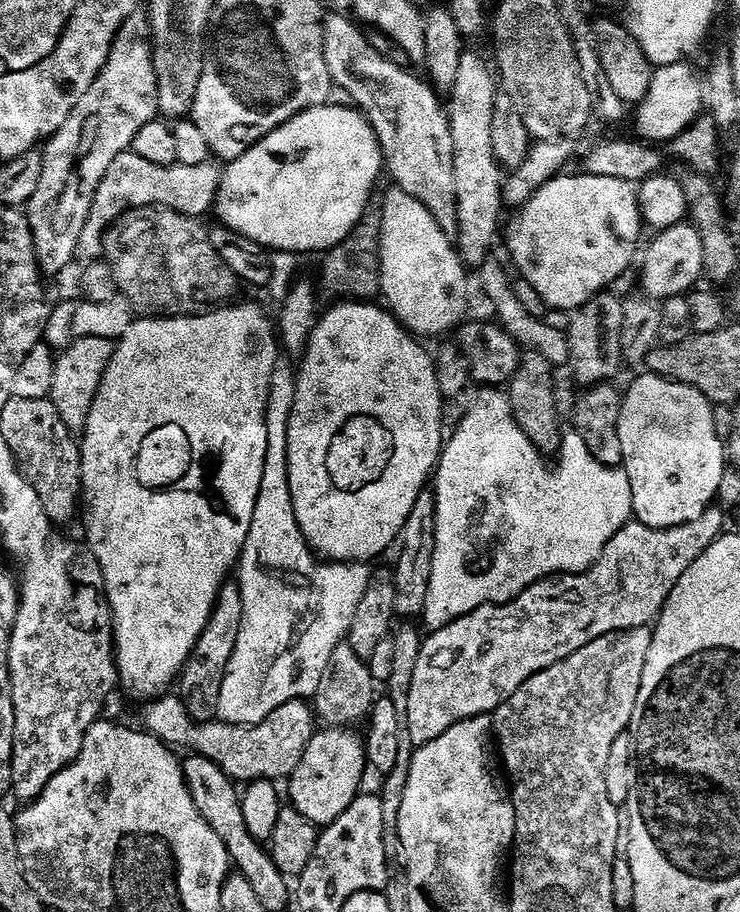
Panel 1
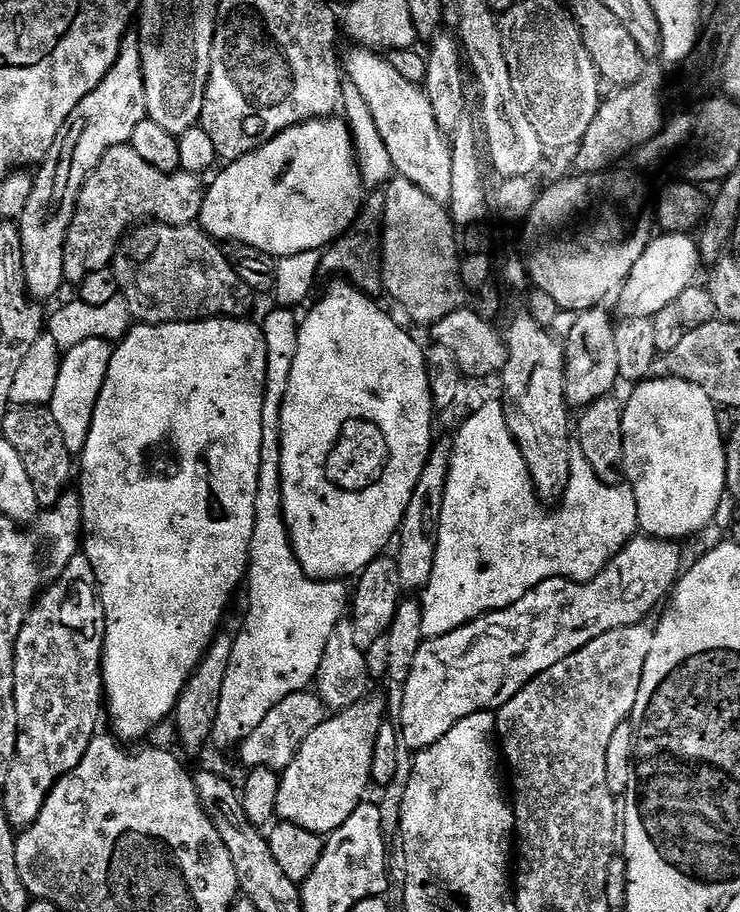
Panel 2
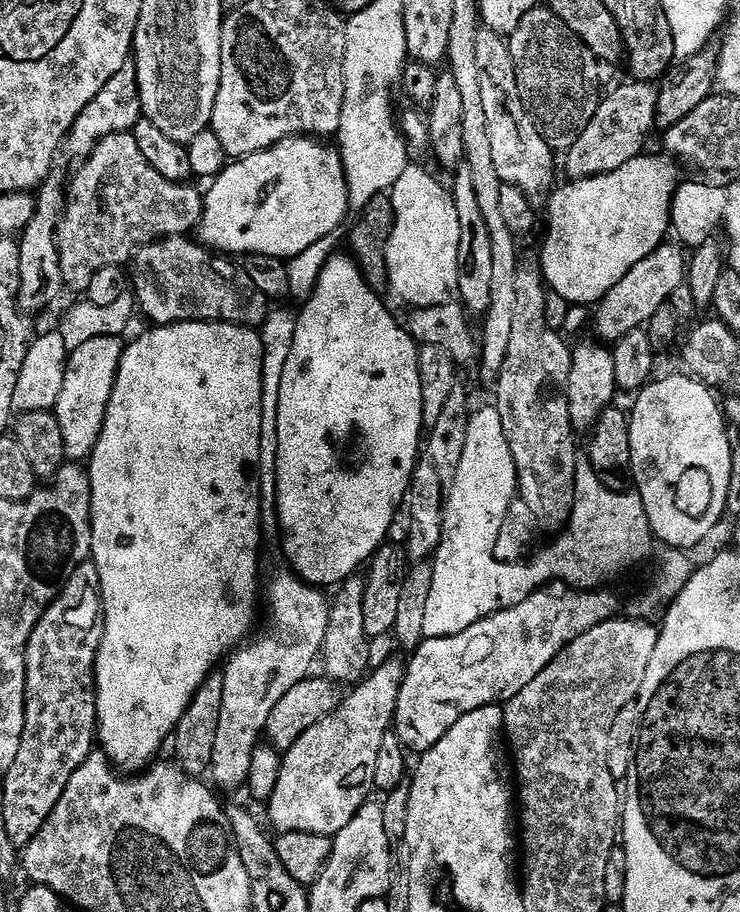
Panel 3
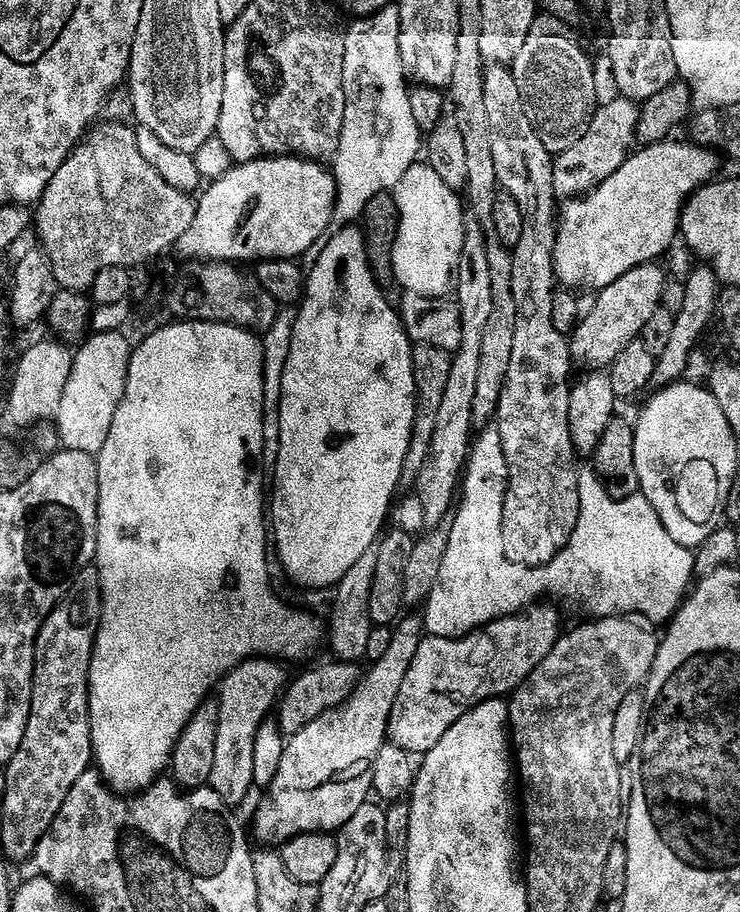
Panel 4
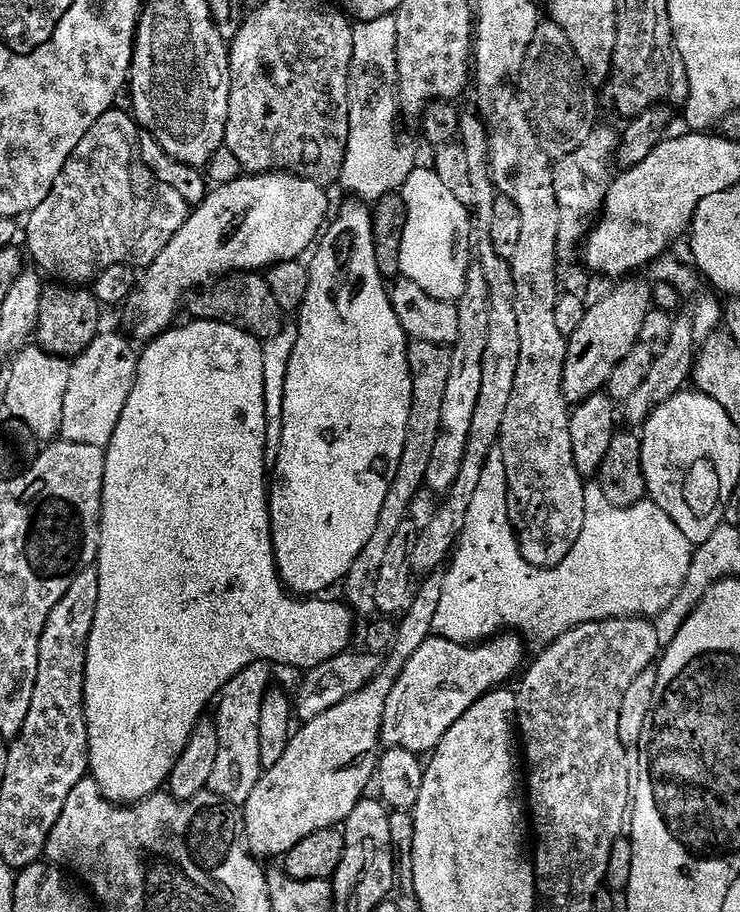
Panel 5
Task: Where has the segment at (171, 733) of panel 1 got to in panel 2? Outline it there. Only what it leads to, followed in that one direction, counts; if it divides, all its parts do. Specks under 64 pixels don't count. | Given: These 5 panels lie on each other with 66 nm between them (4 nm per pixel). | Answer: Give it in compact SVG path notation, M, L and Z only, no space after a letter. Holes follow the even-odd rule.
M315 691L295 692L282 698L282 702L278 702L278 706L274 706L274 710L270 710L270 714L262 718L262 722L258 722L258 730L254 730L254 734L247 736L238 745L240 760L245 764L245 769L288 768L296 749L302 746L302 742L306 742L306 738L310 738L313 730L318 730L324 719L326 719L326 709Z

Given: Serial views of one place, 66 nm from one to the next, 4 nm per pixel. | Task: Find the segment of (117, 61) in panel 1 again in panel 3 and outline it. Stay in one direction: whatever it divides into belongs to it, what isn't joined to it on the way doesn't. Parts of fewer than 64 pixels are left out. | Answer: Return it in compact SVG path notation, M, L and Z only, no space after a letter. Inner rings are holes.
M129 62L122 66L122 70L118 70L118 74L114 74L114 78L110 78L110 82L106 82L106 86L102 86L94 102L90 102L90 106L86 106L86 110L78 114L74 126L64 139L63 155L58 160L59 166L53 167L47 180L38 189L34 218L30 218L30 222L18 236L20 289L16 300L20 304L20 311L37 314L36 312L42 311L43 308L50 307L59 298L60 292L65 291L56 245L56 228L64 216L66 203L66 176L64 180L64 172L60 167L71 169L77 163L76 156L87 158L96 149L96 143L99 140L106 138L111 132L131 132L140 119L142 119L142 113L140 91L136 81L136 65Z

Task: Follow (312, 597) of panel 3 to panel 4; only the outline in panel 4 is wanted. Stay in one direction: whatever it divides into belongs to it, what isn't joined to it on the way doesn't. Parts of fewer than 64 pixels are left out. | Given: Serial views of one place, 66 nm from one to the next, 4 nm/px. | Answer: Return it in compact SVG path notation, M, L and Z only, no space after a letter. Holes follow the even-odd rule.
M272 658L245 660L218 685L220 713L216 723L214 770L210 786L230 806L242 803L247 798L248 791L253 791L254 738L258 738L260 727L266 722L267 716L264 715L271 708L273 711L278 697L285 691L284 668L283 663Z

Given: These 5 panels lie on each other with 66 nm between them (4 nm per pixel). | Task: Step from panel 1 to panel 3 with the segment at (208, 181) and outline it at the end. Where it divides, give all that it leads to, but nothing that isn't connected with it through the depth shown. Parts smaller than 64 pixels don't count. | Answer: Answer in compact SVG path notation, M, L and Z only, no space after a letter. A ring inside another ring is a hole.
M111 132L99 140L96 149L75 172L76 177L73 180L71 177L66 188L64 216L56 228L58 258L69 293L87 293L90 278L98 270L115 264L127 265L136 249L144 244L165 236L191 233L204 212L202 192L191 188L191 183L162 178L142 158L142 150L138 150L131 132Z

